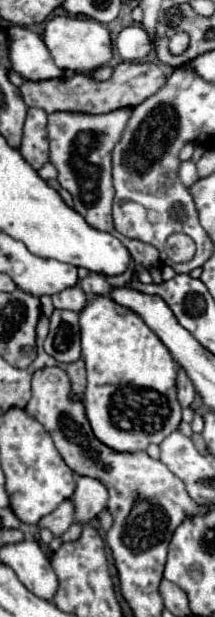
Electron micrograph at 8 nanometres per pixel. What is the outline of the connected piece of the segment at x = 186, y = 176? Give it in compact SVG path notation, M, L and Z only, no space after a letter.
M187 160L187 162L181 162L181 170L179 170L179 178L183 182L185 188L191 188L193 182L199 180L197 176L197 168L195 168L195 162L193 160Z

